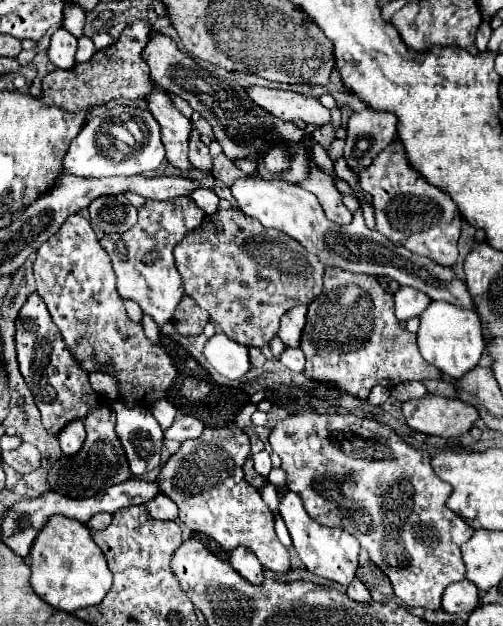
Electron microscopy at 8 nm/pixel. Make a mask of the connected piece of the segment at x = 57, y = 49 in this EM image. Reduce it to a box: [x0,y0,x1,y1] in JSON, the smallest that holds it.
[48,28,78,70]

